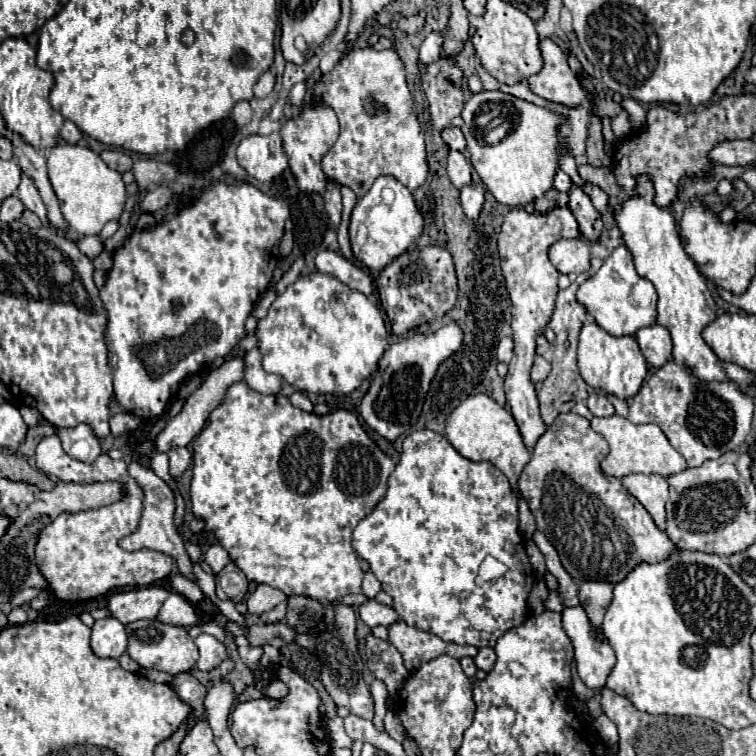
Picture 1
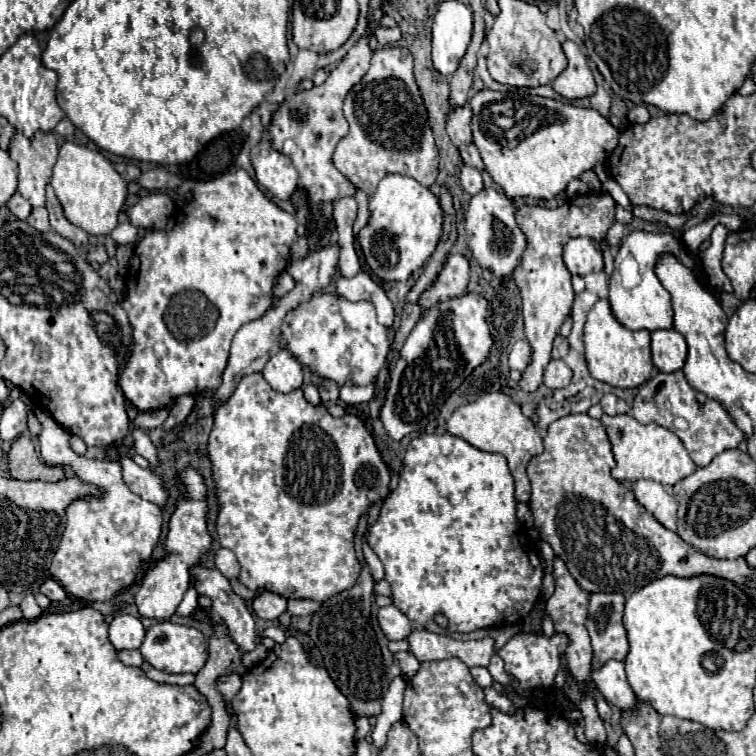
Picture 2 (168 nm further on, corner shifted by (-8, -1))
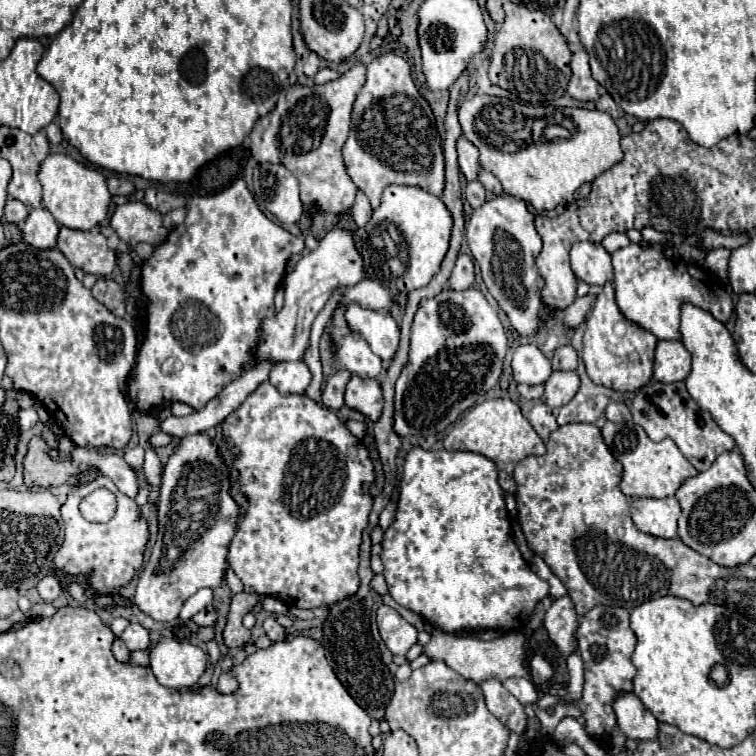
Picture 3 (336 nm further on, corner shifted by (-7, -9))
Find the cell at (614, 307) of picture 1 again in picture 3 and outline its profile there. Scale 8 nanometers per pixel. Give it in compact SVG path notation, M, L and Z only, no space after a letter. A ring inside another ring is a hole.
M627 245L613 255L613 269L615 269L615 295L621 313L641 325L643 329L651 331L657 339L679 341L679 313L683 303L695 303L701 309L709 311L717 321L727 323L733 315L733 299L727 289L709 275L707 269L685 263L681 259L667 259L659 245L649 249L641 249L639 245Z

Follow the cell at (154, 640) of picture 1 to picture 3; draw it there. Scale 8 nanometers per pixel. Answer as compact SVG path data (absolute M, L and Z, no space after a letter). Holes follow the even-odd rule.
M161 639L151 649L151 669L157 681L171 689L187 689L197 685L207 669L207 655L201 647L179 643L175 639Z

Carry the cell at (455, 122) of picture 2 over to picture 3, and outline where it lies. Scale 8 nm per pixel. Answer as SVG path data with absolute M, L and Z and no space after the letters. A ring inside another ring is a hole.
M461 137L459 143L457 143L457 153L459 153L459 165L461 165L465 179L475 181L477 171L479 171L479 151L477 151L477 147L473 143L469 143L465 137Z

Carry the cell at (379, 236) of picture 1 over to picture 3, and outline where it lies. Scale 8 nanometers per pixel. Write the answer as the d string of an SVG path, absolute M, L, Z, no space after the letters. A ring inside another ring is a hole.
M387 187L381 205L373 211L369 223L361 231L361 255L367 277L405 293L425 287L439 273L441 261L449 249L451 227L453 219L441 197L419 187Z

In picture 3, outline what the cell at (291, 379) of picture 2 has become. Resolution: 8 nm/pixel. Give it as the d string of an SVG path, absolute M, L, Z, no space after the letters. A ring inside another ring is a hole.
M281 361L271 371L271 385L277 387L279 393L291 395L291 393L305 393L305 389L311 383L311 371L303 361Z

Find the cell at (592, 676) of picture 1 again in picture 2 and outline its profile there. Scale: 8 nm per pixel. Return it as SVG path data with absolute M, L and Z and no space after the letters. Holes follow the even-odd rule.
M606 661L600 669L592 671L592 681L604 699L620 709L636 705L636 695L630 689L622 661Z

